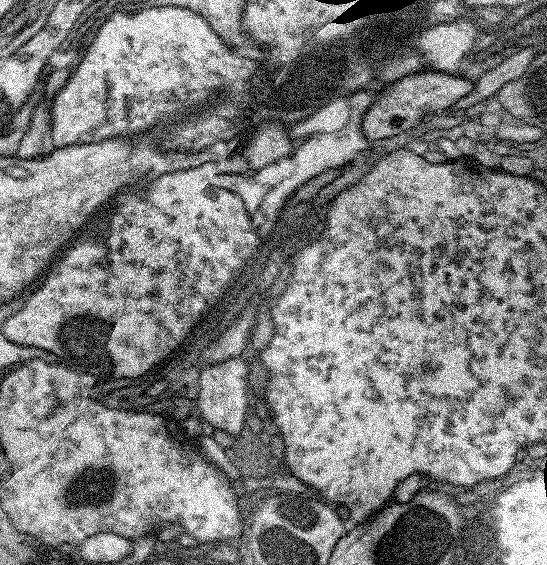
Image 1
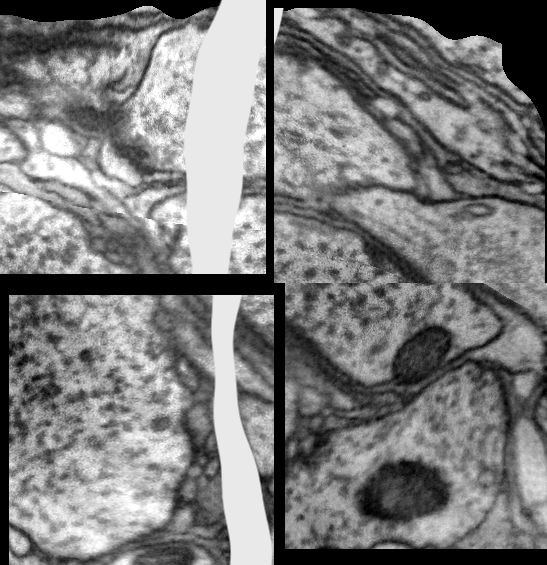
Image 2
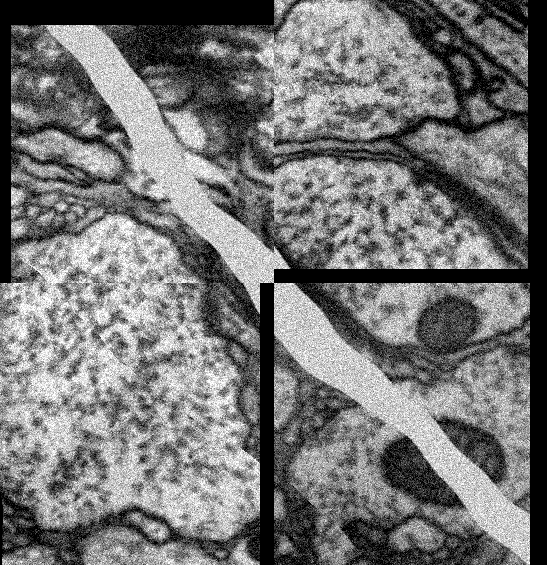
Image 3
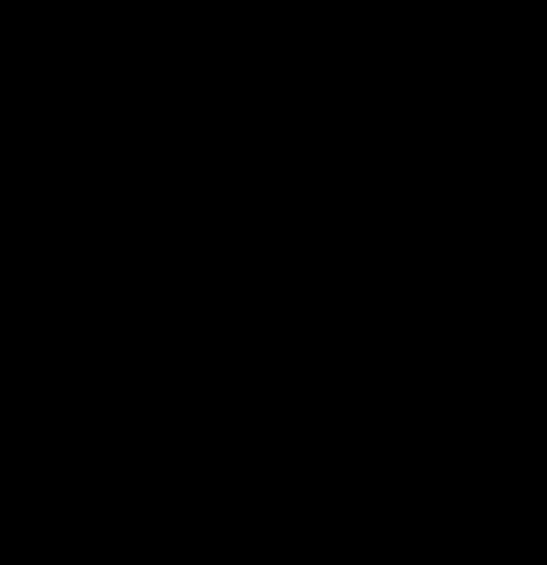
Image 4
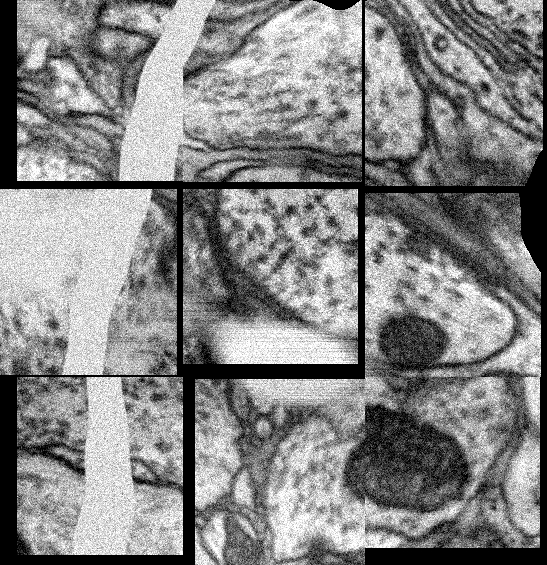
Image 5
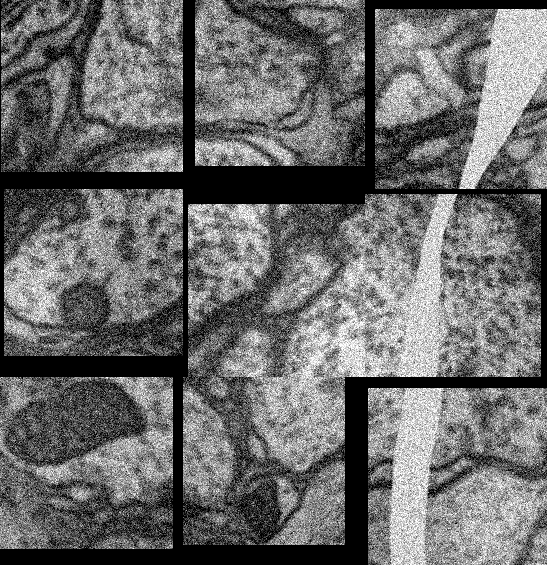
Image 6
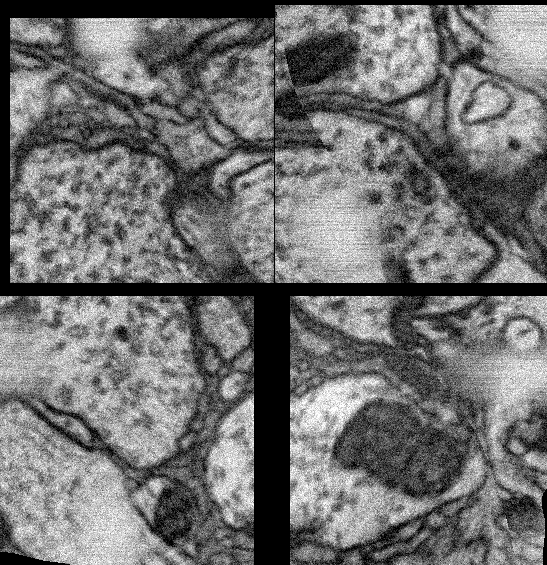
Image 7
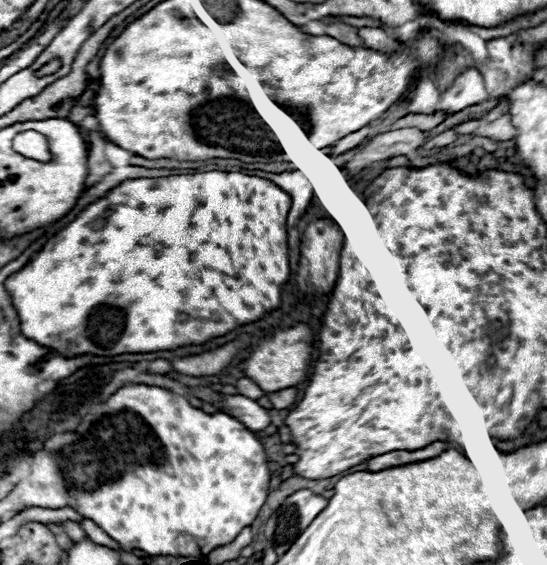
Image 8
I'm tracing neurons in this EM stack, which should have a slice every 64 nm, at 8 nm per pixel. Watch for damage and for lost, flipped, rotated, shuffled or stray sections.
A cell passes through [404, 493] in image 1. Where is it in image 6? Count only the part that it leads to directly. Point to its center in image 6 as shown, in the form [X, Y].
[385, 473]

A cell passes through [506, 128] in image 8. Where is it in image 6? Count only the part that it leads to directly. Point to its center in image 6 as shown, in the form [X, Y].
[518, 150]

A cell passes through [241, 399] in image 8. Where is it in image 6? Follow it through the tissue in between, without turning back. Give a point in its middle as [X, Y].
[218, 389]

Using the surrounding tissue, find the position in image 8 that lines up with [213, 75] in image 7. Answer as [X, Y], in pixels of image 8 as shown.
[387, 80]

